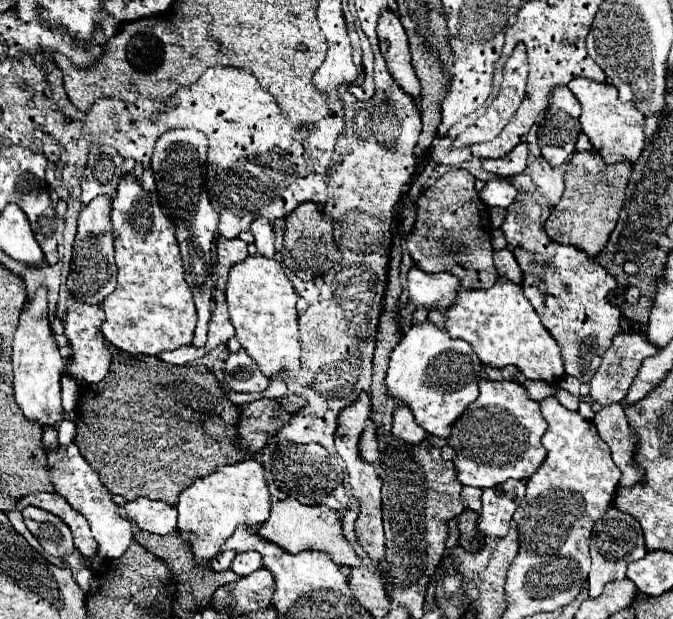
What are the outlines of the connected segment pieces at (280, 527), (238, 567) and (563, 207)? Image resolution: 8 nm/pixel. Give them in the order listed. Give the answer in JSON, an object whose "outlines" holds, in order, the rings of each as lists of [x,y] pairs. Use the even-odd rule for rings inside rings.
{"outlines":[[[[288,497],[286,501],[276,501],[270,507],[270,517],[260,525],[256,535],[294,555],[300,551],[312,549],[312,551],[322,551],[322,553],[330,555],[330,559],[336,565],[348,565],[348,567],[360,565],[360,559],[356,557],[356,553],[352,551],[352,547],[348,545],[348,541],[342,535],[338,511],[328,509],[324,505],[308,507],[308,505],[298,503],[294,497]]],[[[248,551],[248,553],[236,553],[230,569],[236,575],[244,577],[244,575],[250,575],[252,571],[256,571],[260,567],[262,567],[262,557],[256,551]]],[[[576,151],[564,173],[564,195],[544,223],[544,231],[548,233],[548,237],[552,241],[558,241],[560,245],[572,245],[584,251],[590,259],[596,257],[604,249],[620,217],[630,169],[632,165],[628,163],[604,165],[596,151]]]]}

